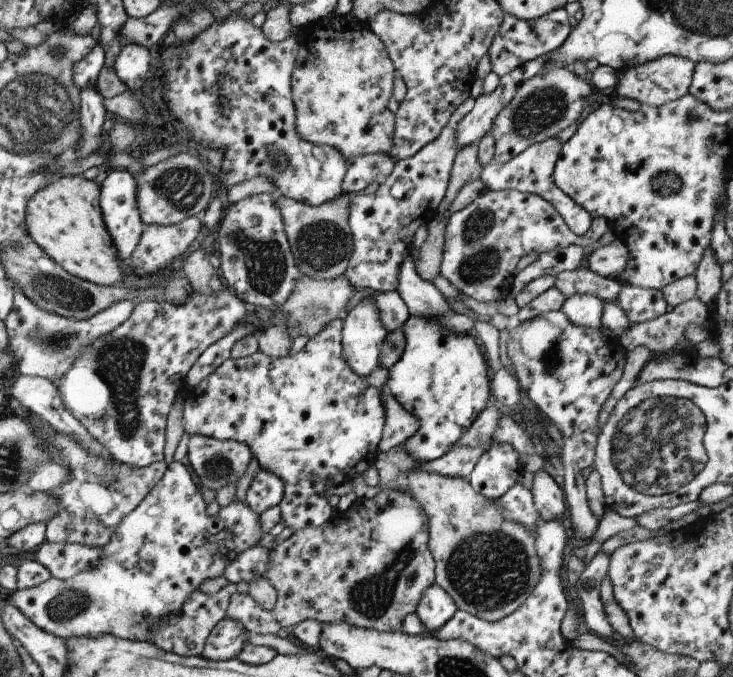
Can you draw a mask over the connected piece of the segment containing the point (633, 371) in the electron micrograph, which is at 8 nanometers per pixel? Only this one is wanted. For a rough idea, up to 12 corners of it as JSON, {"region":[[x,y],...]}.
{"region":[[643,346],[629,347],[622,375],[603,402],[597,426],[607,422],[617,400],[633,385],[650,356]]}

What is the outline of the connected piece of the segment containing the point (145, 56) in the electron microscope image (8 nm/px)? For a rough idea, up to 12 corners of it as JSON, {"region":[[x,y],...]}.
{"region":[[125,44],[113,71],[125,89],[141,90],[149,51]]}

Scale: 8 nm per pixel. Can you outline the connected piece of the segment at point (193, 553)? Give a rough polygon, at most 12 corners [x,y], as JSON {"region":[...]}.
{"region":[[171,461],[97,564],[13,589],[57,638],[150,642],[261,538]]}

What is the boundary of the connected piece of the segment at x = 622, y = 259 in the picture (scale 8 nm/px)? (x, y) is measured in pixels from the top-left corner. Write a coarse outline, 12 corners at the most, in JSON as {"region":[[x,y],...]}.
{"region":[[619,238],[595,246],[584,265],[599,276],[617,278],[627,264]]}

